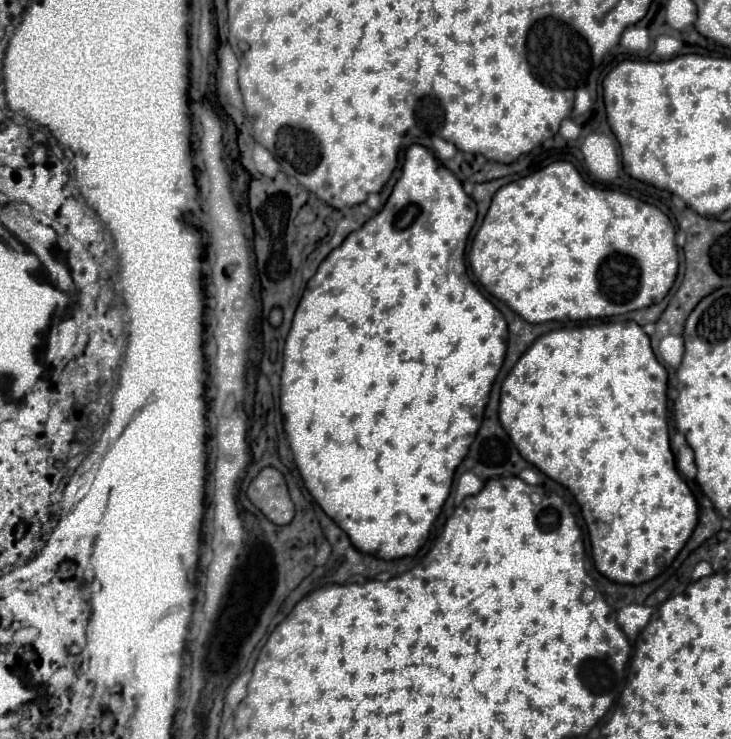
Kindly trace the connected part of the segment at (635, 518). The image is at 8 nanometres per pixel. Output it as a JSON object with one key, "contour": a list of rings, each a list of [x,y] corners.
{"contour":[[[604,322],[604,324],[592,324],[592,326],[574,326],[574,328],[562,328],[548,332],[540,336],[516,362],[512,372],[502,384],[502,396],[500,396],[500,422],[504,430],[508,432],[510,440],[518,448],[520,456],[534,464],[540,472],[544,472],[548,478],[556,480],[558,484],[566,486],[576,502],[580,504],[582,516],[586,520],[586,528],[590,534],[592,544],[592,558],[600,574],[606,578],[618,582],[618,584],[644,584],[660,574],[660,568],[656,566],[656,558],[666,552],[668,564],[678,556],[682,546],[692,536],[696,524],[698,524],[698,504],[694,494],[690,492],[688,484],[680,478],[676,470],[674,456],[670,452],[670,440],[667,424],[667,372],[664,366],[656,360],[650,338],[644,334],[644,330],[636,322]]]}

